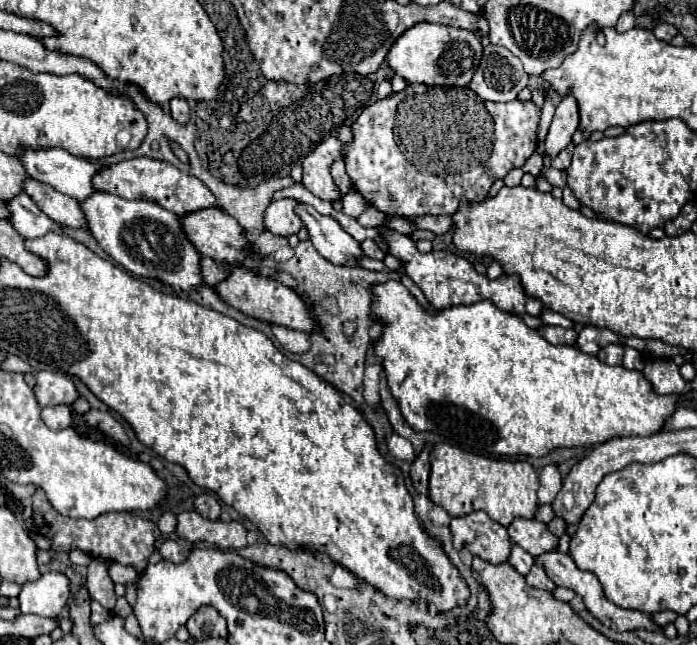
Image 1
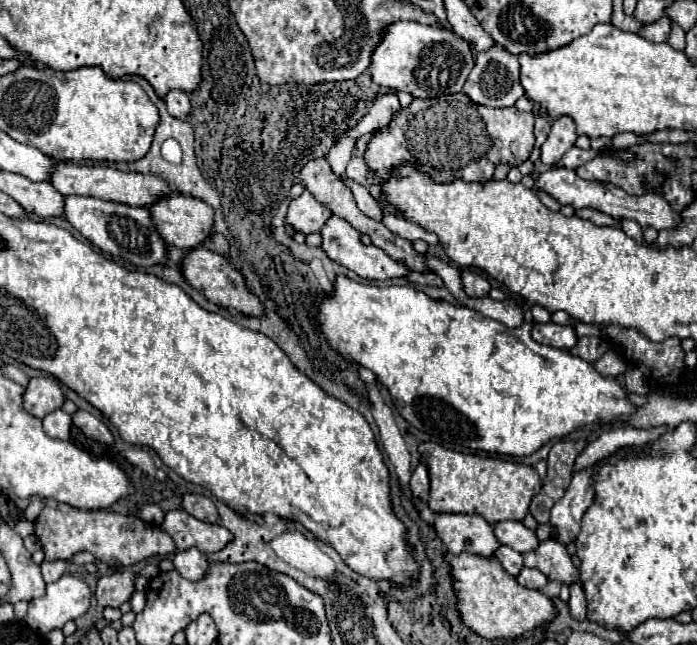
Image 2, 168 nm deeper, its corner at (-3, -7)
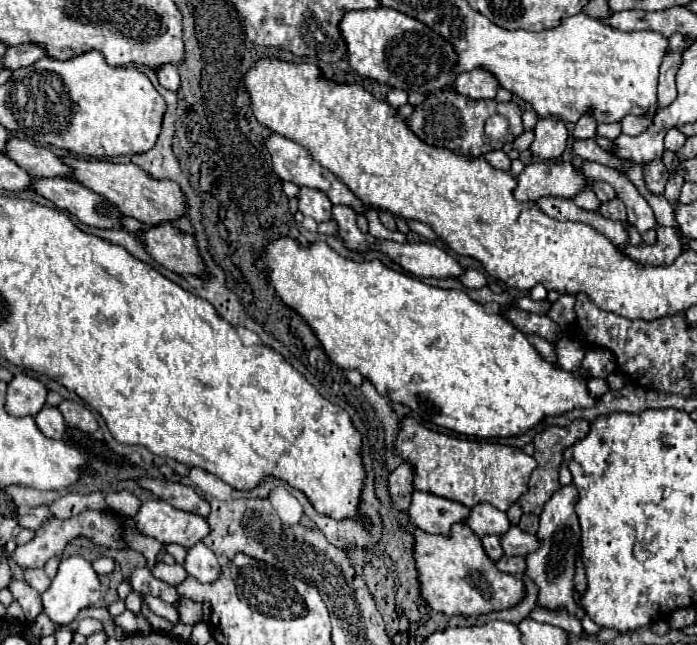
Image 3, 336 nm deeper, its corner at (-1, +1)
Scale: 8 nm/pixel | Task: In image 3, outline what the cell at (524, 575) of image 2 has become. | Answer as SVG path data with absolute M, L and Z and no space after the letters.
M501 557L495 561L497 569L503 571L503 573L509 573L509 575L523 575L525 571L525 557Z

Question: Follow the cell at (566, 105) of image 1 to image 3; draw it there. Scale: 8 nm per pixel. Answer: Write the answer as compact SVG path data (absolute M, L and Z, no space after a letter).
M545 117L539 119L535 125L535 141L531 143L531 153L541 161L551 161L561 157L567 145L567 127L557 117Z

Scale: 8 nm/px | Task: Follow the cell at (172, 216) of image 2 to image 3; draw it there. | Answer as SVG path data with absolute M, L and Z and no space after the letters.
M61 157L61 161L71 167L71 175L75 181L79 181L83 187L91 189L93 193L105 197L109 203L113 203L123 215L135 217L143 225L157 225L163 221L177 219L185 215L185 199L175 181L157 181L149 177L141 167L137 165L125 165L125 163L109 163L109 161L85 161L75 157Z

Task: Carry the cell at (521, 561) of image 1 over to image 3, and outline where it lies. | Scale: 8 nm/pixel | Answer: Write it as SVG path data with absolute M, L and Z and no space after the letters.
M485 535L485 537L481 537L481 545L483 545L483 551L485 551L493 561L503 555L497 535Z

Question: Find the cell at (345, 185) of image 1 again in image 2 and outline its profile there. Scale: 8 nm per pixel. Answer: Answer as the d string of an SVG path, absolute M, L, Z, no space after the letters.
M345 179L345 185L351 189L357 207L359 207L367 217L371 217L371 219L375 219L375 221L381 221L383 213L381 213L377 201L367 193L367 189L363 189L363 185L359 185L357 181L351 181L351 179Z

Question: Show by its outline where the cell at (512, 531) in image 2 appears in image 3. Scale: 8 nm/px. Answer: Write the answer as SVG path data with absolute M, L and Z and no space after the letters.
M477 503L475 507L471 507L469 517L463 521L477 537L483 535L501 535L505 533L505 529L509 529L509 519L503 511L495 509L489 503Z

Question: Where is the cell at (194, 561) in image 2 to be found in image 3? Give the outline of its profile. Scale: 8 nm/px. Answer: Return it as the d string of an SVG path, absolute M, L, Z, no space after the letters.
M197 543L189 549L185 559L185 571L199 579L201 583L213 583L221 575L221 565L211 549L207 549L203 543Z

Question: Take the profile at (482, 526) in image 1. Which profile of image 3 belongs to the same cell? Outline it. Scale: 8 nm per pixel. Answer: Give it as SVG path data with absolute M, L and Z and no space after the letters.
M415 489L407 515L411 523L415 523L425 533L449 535L451 525L463 523L469 515L469 509L457 501Z

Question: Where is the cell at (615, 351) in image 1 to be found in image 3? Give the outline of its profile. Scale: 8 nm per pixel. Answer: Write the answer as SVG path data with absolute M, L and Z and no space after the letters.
M591 349L587 351L579 371L587 373L589 377L601 377L605 379L609 373L615 371L615 357L607 349Z

